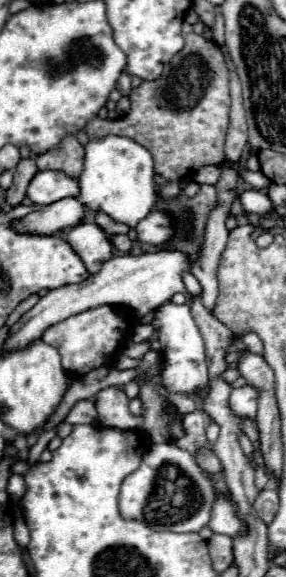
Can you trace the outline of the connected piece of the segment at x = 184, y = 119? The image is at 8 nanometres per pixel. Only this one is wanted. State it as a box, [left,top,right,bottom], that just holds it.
[84,23,230,181]

